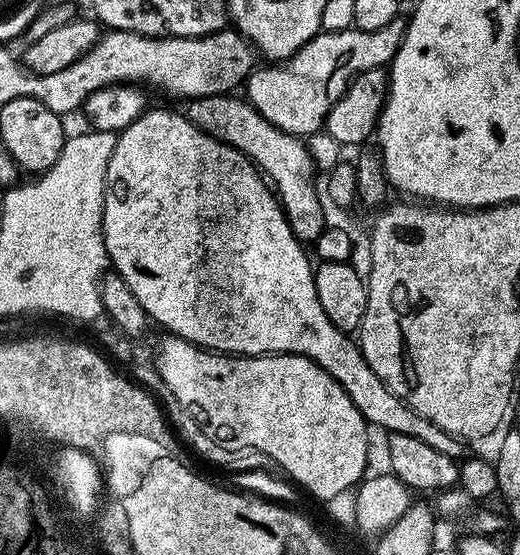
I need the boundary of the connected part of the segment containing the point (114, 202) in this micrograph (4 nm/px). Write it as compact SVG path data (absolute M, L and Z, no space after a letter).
M158 108L147 110L142 113L140 118L136 118L121 132L117 133L118 141L116 150L112 150L112 158L108 162L106 180L102 184L102 230L108 230L108 246L106 255L113 271L118 273L124 282L128 282L128 290L136 294L136 302L144 306L147 317L154 320L169 335L179 336L188 342L197 344L198 347L213 350L219 354L237 354L240 356L265 356L267 354L289 354L291 356L303 356L312 362L316 362L329 376L336 378L340 386L352 398L356 410L366 419L367 425L375 429L383 428L386 434L395 432L396 434L408 434L408 438L417 438L420 442L425 442L427 446L432 446L432 450L440 450L440 454L448 454L455 458L463 455L463 441L459 437L448 434L436 426L436 422L428 422L416 410L412 410L398 396L393 396L388 390L386 382L378 377L378 372L372 370L370 363L364 358L361 347L354 344L349 335L341 332L336 326L332 326L332 318L324 314L324 306L320 306L320 298L316 298L316 282L314 281L314 268L310 260L306 257L303 241L299 240L290 228L290 221L286 219L285 212L282 211L281 203L272 191L271 185L260 175L259 169L251 164L243 152L238 152L230 144L223 140L218 140L214 136L209 136L202 132L191 120L186 119L185 115L174 112L165 112Z

